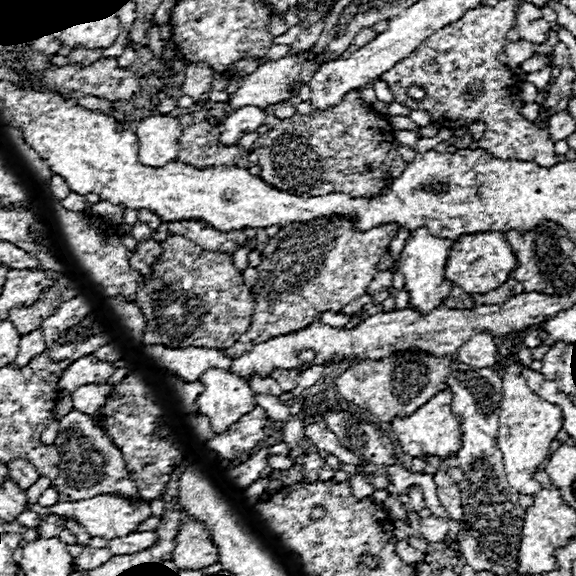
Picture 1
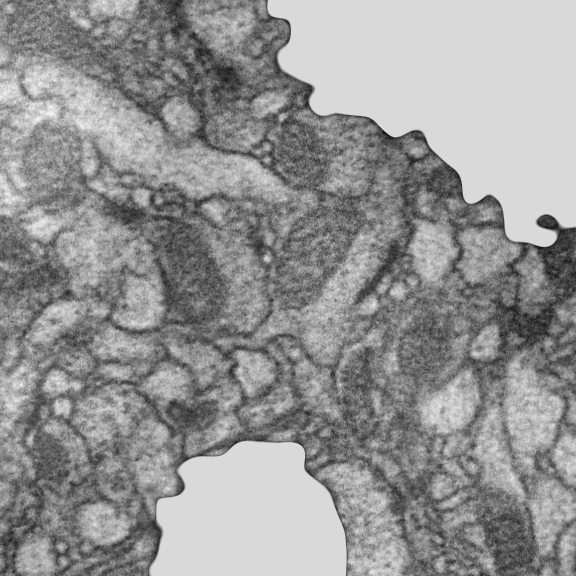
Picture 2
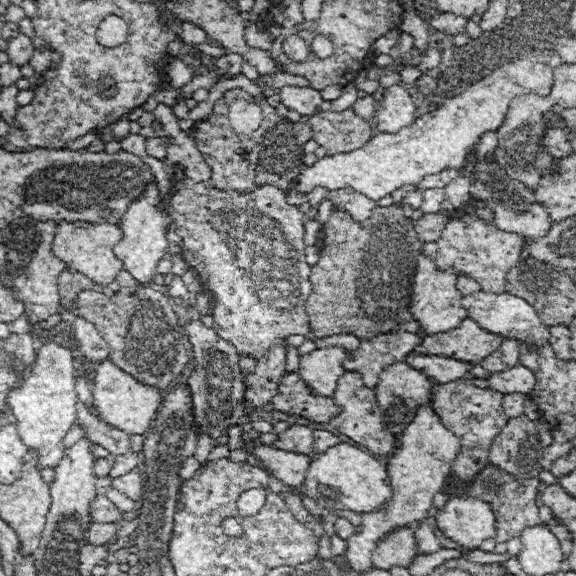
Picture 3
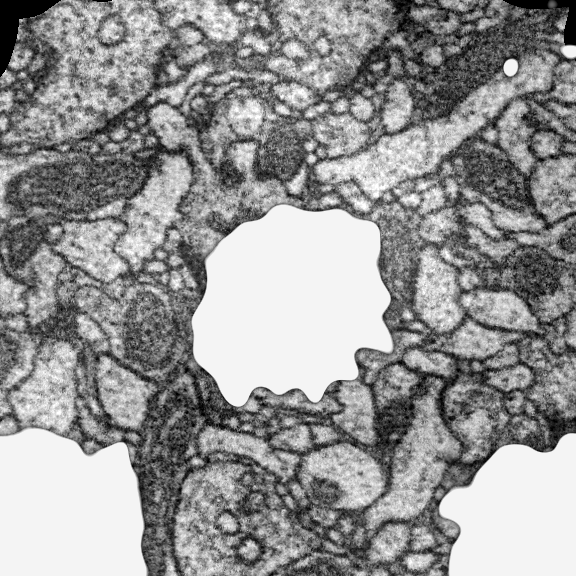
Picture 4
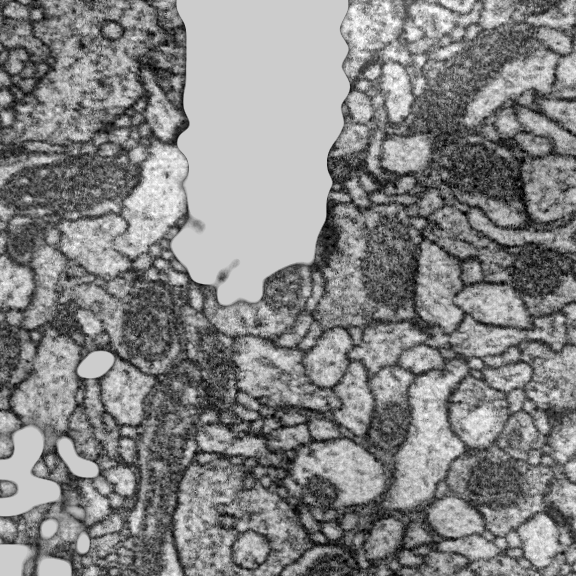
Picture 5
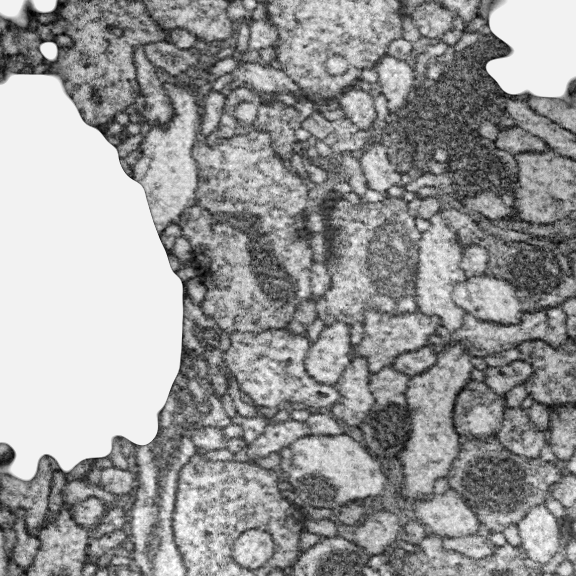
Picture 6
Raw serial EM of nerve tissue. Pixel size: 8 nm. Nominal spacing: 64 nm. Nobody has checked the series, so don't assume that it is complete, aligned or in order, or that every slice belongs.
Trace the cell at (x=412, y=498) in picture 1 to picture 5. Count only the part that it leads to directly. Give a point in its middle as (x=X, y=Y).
(x=125, y=483)

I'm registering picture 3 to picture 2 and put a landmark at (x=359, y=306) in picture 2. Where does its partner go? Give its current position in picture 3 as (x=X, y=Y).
(x=216, y=306)

